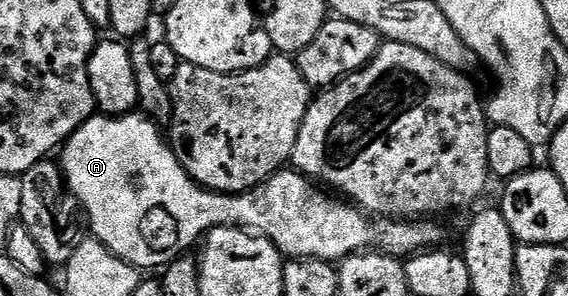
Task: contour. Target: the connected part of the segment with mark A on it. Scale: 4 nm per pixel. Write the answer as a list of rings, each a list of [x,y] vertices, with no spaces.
[[[140,112],[119,116],[93,116],[87,118],[62,147],[62,173],[67,189],[84,205],[88,222],[92,225],[91,233],[96,241],[102,243],[111,254],[141,271],[147,272],[155,266],[167,268],[171,262],[185,257],[191,251],[188,249],[196,241],[197,245],[209,230],[216,230],[219,226],[238,226],[269,238],[285,259],[317,258],[333,264],[352,254],[375,247],[372,246],[375,242],[380,245],[377,247],[383,253],[401,260],[439,247],[443,243],[440,241],[443,240],[444,234],[435,226],[435,221],[373,220],[359,206],[333,196],[295,168],[279,170],[262,184],[241,194],[218,194],[214,190],[207,190],[206,187],[199,186],[186,172],[186,168],[172,151],[169,139],[165,135],[163,138],[160,130],[161,127],[157,123]]]

